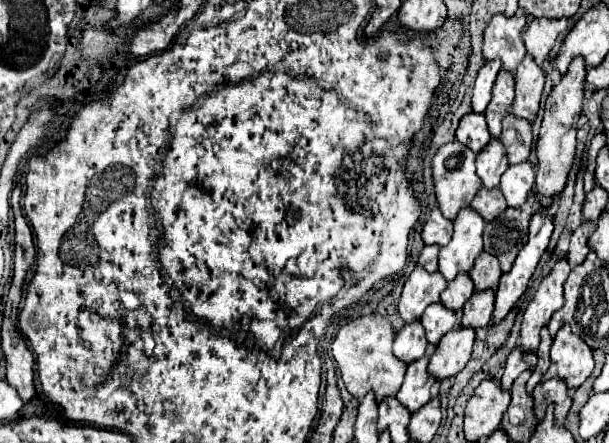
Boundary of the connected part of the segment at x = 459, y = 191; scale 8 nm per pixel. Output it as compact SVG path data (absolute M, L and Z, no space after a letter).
M447 142L443 144L435 156L433 156L433 184L439 208L445 218L455 220L457 212L471 204L477 190L481 188L481 178L477 178L475 172L475 154L469 150L469 146L461 146L461 142Z

